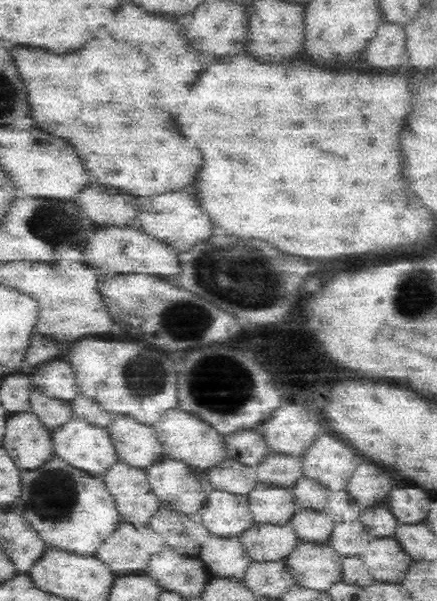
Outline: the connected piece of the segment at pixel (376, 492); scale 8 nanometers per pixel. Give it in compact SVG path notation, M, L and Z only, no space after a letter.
M359 465L349 479L347 491L361 503L361 507L373 506L375 501L389 495L393 487L393 479L387 471L377 465Z

